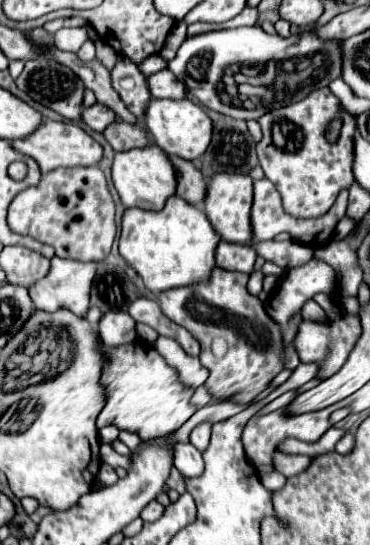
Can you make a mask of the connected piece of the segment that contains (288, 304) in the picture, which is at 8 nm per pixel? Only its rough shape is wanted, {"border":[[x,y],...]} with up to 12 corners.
{"border":[[324,261],[290,269],[268,301],[284,325],[316,293],[334,293],[336,275]]}

